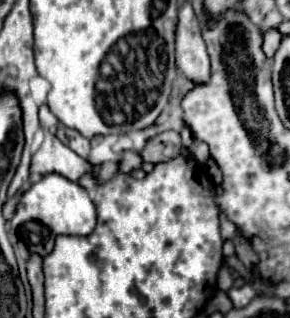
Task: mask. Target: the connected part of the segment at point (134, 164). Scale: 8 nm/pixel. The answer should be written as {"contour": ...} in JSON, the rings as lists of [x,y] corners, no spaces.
{"contour":[[[123,151],[121,161],[119,161],[119,173],[131,173],[133,169],[141,167],[141,157],[139,153],[133,151]]]}

